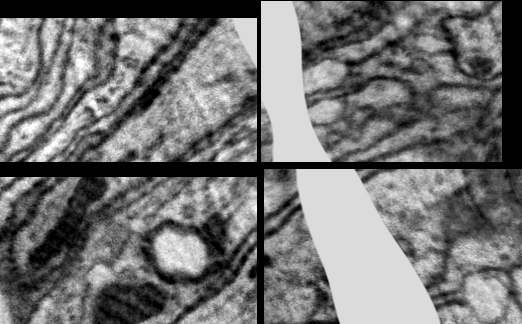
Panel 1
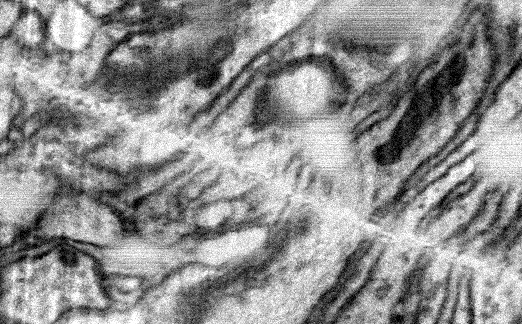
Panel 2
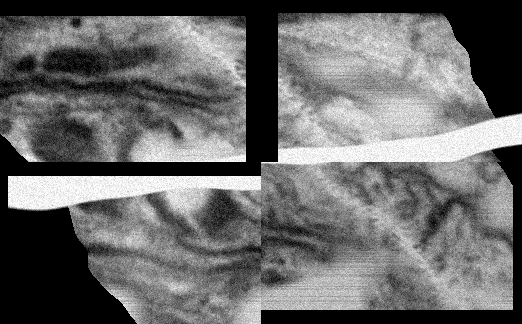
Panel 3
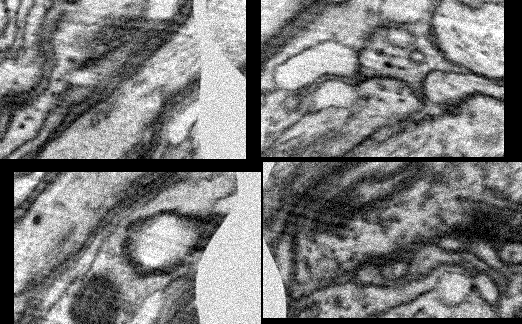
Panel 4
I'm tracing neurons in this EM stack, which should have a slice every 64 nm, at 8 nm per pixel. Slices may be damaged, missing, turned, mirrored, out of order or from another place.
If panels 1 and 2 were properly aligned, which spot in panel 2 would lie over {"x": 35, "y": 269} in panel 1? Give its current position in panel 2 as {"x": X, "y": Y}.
{"x": 459, "y": 61}

